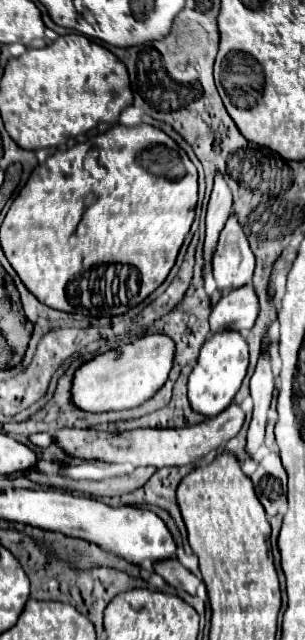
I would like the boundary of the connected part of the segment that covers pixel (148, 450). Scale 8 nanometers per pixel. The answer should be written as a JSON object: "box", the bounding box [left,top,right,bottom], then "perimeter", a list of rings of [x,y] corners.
{"box":[55,403,245,467],"perimeter":[[[231,403],[229,409],[223,409],[217,417],[211,417],[199,425],[181,427],[181,429],[131,429],[131,431],[97,431],[97,429],[59,429],[55,443],[65,449],[65,453],[83,459],[99,459],[105,463],[129,463],[133,467],[171,467],[171,465],[189,465],[199,463],[221,449],[229,439],[241,431],[245,423],[245,411],[241,405]]]}

